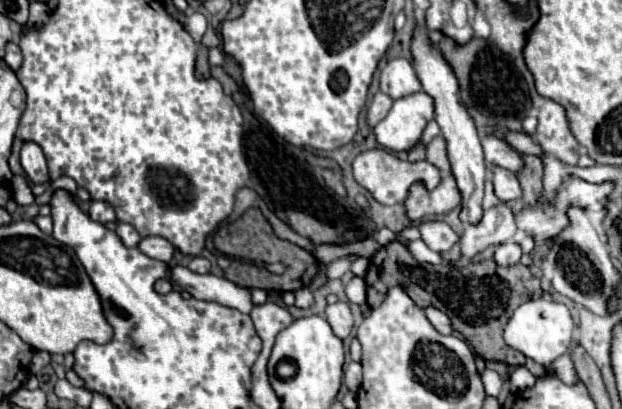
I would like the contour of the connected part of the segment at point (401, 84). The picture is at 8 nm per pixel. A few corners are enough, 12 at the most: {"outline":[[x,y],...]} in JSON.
{"outline":[[392,59],[380,91],[402,99],[422,89],[408,59]]}

